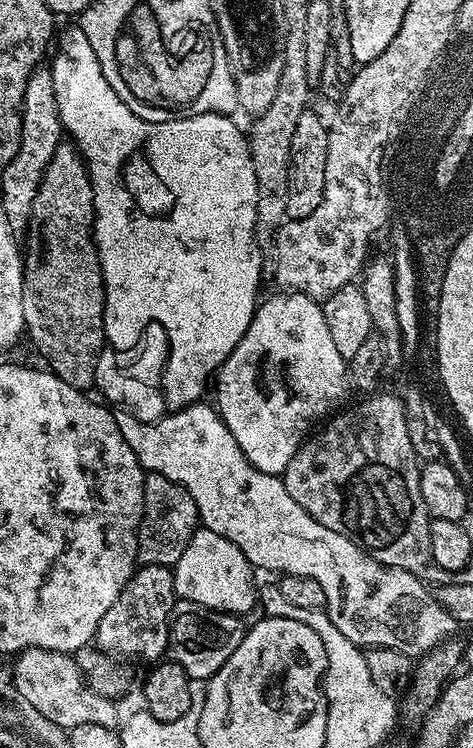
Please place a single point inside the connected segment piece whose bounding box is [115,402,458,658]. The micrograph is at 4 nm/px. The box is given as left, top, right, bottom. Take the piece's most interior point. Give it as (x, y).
(376, 606)

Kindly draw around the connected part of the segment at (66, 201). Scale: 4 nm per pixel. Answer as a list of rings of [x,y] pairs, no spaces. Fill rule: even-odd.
[[[62,142],[58,146],[58,150],[54,150],[54,158],[50,158],[50,166],[46,166],[46,170],[42,174],[42,182],[38,186],[38,194],[34,194],[34,210],[30,210],[30,218],[28,219],[28,230],[25,243],[22,248],[24,257],[24,281],[22,282],[22,314],[24,315],[24,330],[27,339],[32,339],[32,344],[38,351],[44,355],[43,363],[47,365],[51,371],[55,372],[58,378],[62,378],[62,382],[66,382],[70,386],[81,390],[88,390],[95,385],[96,371],[98,370],[98,358],[102,354],[102,350],[106,346],[104,338],[104,275],[102,274],[102,266],[100,259],[96,253],[96,239],[92,237],[92,223],[96,217],[94,210],[94,190],[92,189],[92,179],[88,173],[88,167],[84,165],[84,158],[76,145],[71,142]]]

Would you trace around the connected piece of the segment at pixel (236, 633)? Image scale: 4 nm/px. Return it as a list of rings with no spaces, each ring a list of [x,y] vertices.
[[[177,599],[172,608],[172,619],[168,621],[168,652],[171,659],[182,670],[186,670],[188,679],[193,682],[207,682],[213,674],[242,646],[242,638],[246,631],[241,617],[235,612],[219,612],[206,606],[198,606],[198,602]]]

